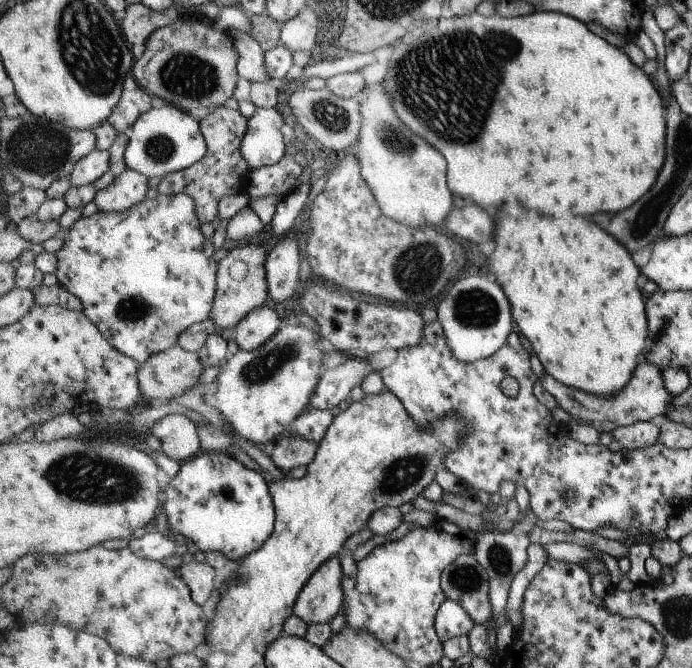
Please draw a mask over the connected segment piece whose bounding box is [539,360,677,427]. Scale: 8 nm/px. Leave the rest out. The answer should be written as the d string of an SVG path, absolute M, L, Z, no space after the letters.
M643 360L637 366L632 380L621 390L620 394L614 393L610 396L601 397L574 387L566 386L548 373L539 378L544 390L547 390L554 396L555 400L572 419L576 421L597 425L604 422L614 422L618 427L622 425L631 425L638 421L649 421L656 416L665 416L673 406L674 396L666 387L663 378L662 368Z

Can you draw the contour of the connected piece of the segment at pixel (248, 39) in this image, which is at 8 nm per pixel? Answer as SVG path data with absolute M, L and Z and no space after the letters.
M237 30L232 40L238 53L238 74L250 82L273 83L265 63L265 49L252 36Z

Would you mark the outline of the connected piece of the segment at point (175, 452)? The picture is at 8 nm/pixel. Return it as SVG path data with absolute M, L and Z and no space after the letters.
M165 416L156 423L153 434L161 441L165 454L180 464L204 452L199 426L188 416Z

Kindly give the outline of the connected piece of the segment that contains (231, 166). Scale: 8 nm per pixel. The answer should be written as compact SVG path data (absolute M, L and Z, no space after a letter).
M221 106L211 111L201 121L201 127L209 144L208 154L200 162L189 169L166 175L158 190L160 194L175 195L180 193L191 194L197 202L197 211L201 221L215 223L220 216L220 202L231 194L245 192L250 180L249 163L241 154L241 142L248 132L248 119L240 111Z

